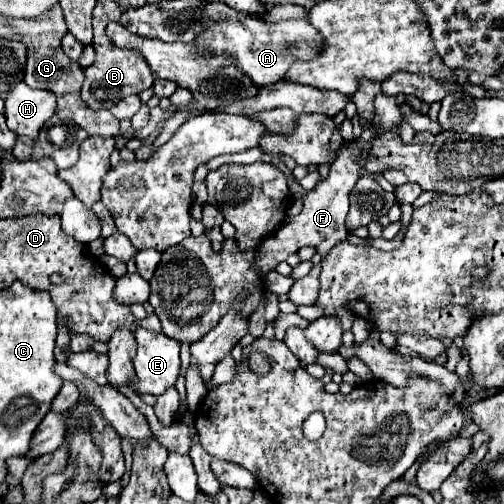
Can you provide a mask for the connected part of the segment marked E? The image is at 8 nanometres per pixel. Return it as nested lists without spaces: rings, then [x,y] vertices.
[[[138,327],[136,331],[136,357],[134,357],[134,371],[138,377],[138,383],[134,389],[138,393],[152,393],[152,395],[162,395],[168,387],[176,385],[176,379],[180,375],[180,343],[166,337],[164,333],[152,333],[148,329]]]

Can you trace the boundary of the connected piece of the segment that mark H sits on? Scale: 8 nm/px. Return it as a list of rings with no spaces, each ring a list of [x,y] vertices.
[[[20,81],[4,101],[6,123],[16,135],[38,139],[42,125],[54,115],[56,97],[44,89],[32,89]]]

